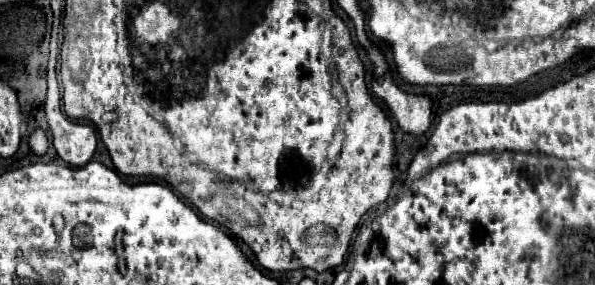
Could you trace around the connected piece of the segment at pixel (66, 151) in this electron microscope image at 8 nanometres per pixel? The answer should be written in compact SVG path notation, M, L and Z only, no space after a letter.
M51 49L51 59L49 59L49 91L47 91L47 101L45 101L45 111L47 111L47 121L53 133L53 145L57 149L57 155L69 163L69 165L85 165L93 153L95 153L95 131L93 127L85 123L75 123L69 117L61 113L61 95L59 95L59 83L55 75L55 59L57 59L57 49Z

